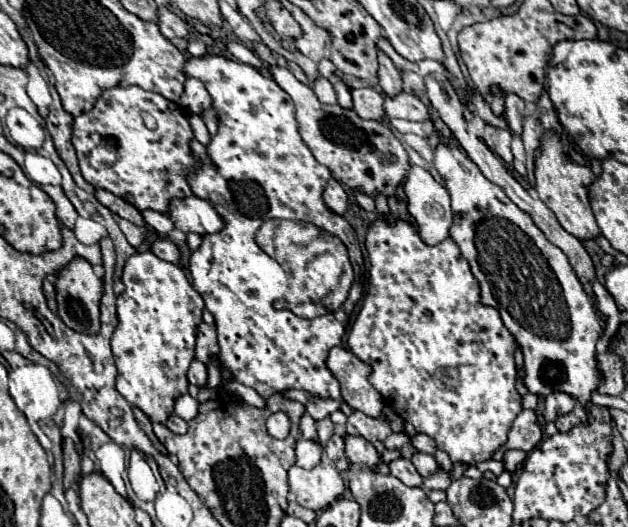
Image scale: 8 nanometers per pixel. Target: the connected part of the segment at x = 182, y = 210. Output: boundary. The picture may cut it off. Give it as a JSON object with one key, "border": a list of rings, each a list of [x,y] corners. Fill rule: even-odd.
{"border":[[[186,197],[186,199],[172,199],[170,207],[170,219],[174,225],[184,233],[218,233],[224,227],[224,221],[220,215],[216,215],[216,209],[206,199]]]}

